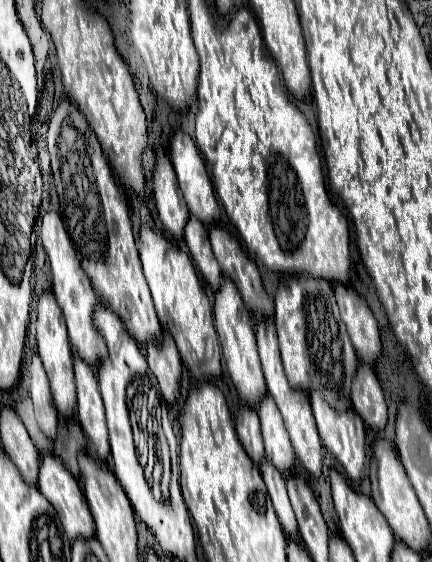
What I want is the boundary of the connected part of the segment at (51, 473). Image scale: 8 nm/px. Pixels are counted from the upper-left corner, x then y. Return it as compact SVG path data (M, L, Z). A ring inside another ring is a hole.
M45 452L41 456L41 466L39 466L39 490L41 494L53 504L53 508L57 510L59 514L59 520L65 528L65 534L69 540L75 540L75 538L93 538L95 534L95 528L93 528L93 516L89 512L89 506L87 506L87 500L77 484L77 480L71 476L71 472L63 466L63 462L53 456L51 452Z

